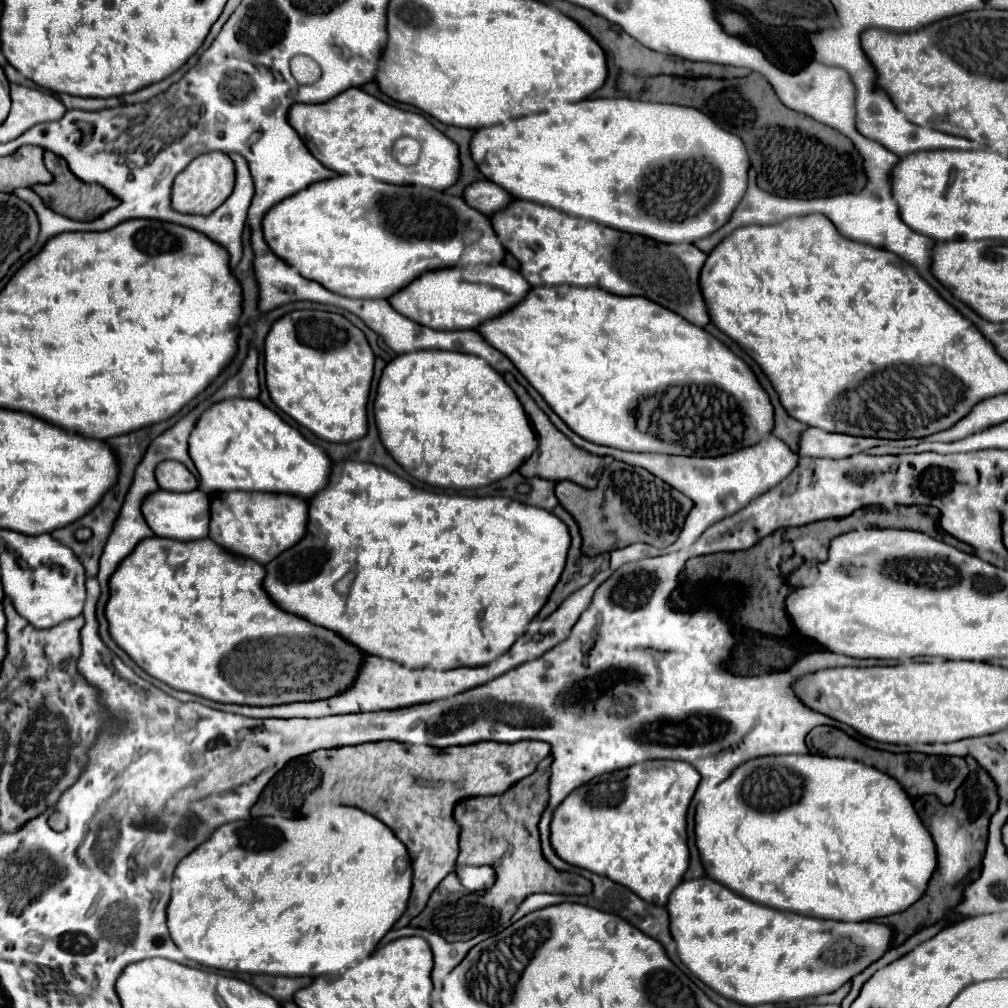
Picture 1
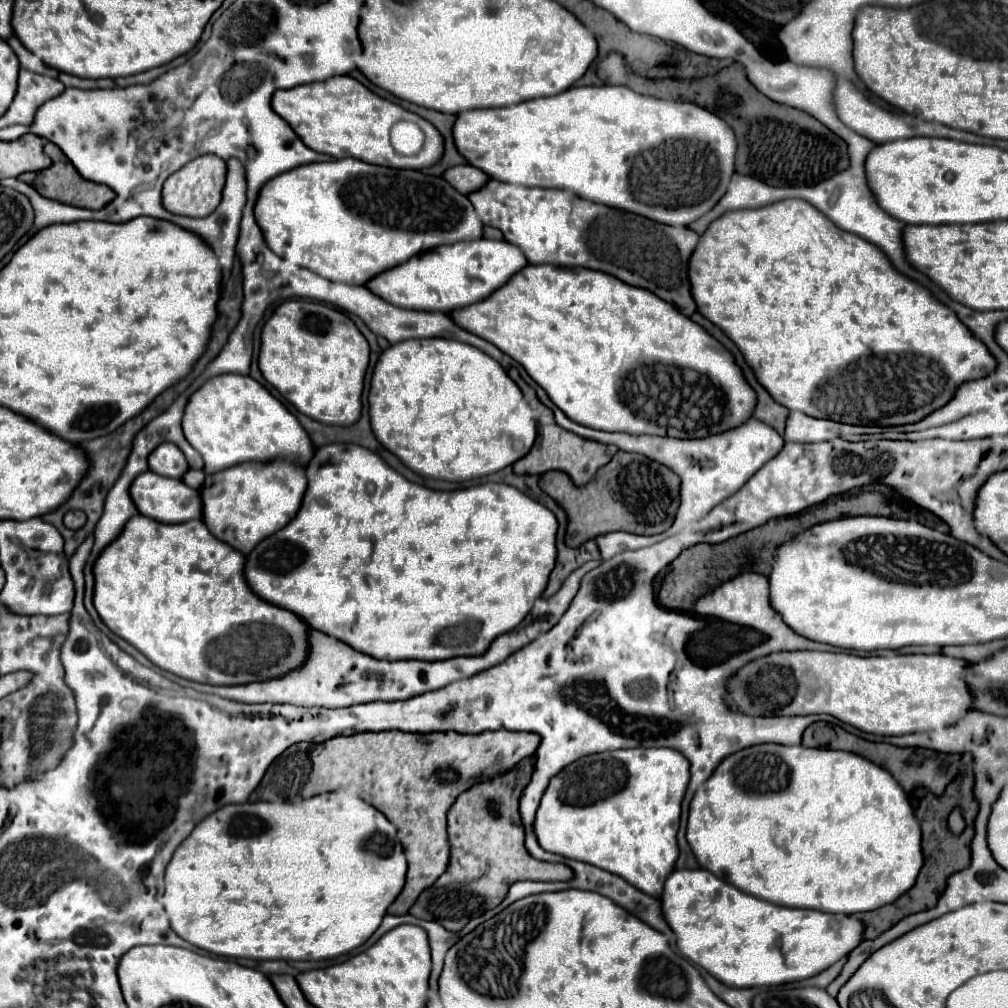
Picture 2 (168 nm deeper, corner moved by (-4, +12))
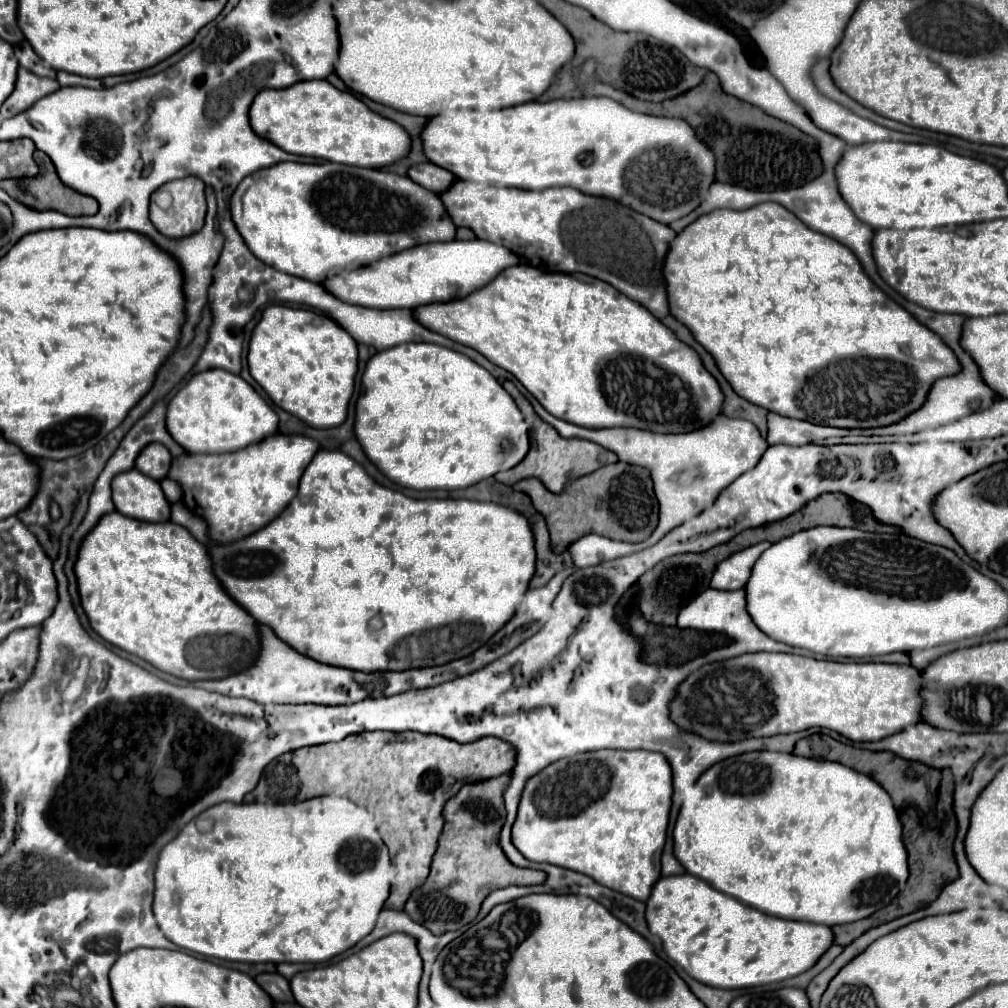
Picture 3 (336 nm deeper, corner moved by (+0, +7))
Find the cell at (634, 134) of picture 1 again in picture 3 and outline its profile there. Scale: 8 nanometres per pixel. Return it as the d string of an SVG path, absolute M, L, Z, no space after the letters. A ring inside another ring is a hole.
M578 97L578 99L556 99L556 101L548 101L548 103L522 103L522 105L514 105L508 109L500 109L500 111L478 111L478 109L456 109L456 111L444 111L436 117L430 117L426 127L420 133L422 139L422 151L426 155L428 161L432 161L434 165L450 171L452 175L456 175L458 179L466 179L466 181L476 181L476 183L484 183L484 185L494 185L494 187L518 187L518 189L548 189L548 187L578 187L582 193L588 195L602 195L602 197L610 197L616 199L620 203L624 203L626 207L644 213L660 223L670 223L676 221L684 215L688 215L690 211L694 211L708 193L708 187L714 183L714 153L696 137L696 131L682 119L668 119L668 117L652 117L652 115L642 115L642 113L634 113L630 109L626 109L624 105L616 103L614 99L608 97Z

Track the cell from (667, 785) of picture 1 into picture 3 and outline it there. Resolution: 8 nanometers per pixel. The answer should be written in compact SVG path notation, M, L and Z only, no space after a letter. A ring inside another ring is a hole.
M614 749L578 753L578 755L564 757L564 759L550 763L540 773L536 773L534 777L528 779L528 785L524 787L522 797L520 797L516 821L512 825L512 843L530 861L550 863L550 865L558 865L564 869L584 873L604 887L610 887L610 889L624 893L624 895L630 895L638 901L646 901L652 891L652 885L656 883L656 879L660 879L660 853L664 847L664 833L668 827L668 813L670 813L670 803L672 803L670 799L672 799L672 769L670 769L668 761L664 759L664 755L658 755L652 751L614 751Z

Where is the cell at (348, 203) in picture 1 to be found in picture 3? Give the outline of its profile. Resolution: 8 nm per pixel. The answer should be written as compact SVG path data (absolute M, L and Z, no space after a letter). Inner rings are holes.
M334 161L332 163L278 163L276 167L266 167L256 171L256 175L248 175L244 177L244 181L236 187L236 191L230 197L230 211L232 211L232 221L236 223L236 229L240 231L244 243L248 243L248 249L252 251L252 255L256 255L258 259L262 259L262 263L268 263L270 267L276 267L282 273L290 273L296 275L300 279L308 279L308 281L316 281L322 283L328 275L336 275L344 269L354 269L354 267L362 267L368 265L372 261L378 261L382 257L388 257L392 253L410 249L414 245L420 243L430 243L430 241L452 241L456 227L452 225L450 217L446 215L446 209L442 205L442 201L438 199L436 193L412 183L408 177L400 177L396 173L386 173L386 171L376 171L376 169L362 169L362 167L350 167L350 165L338 165Z

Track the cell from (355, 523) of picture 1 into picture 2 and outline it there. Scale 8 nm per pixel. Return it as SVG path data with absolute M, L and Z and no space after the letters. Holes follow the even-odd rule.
M326 444L318 448L308 464L306 476L308 476L308 490L302 508L286 528L262 540L246 556L246 580L262 600L292 610L300 618L306 618L310 628L332 634L364 654L386 660L448 660L456 656L484 654L500 634L512 632L524 620L534 600L546 590L548 576L554 570L558 554L556 550L558 520L552 510L528 498L514 486L488 482L452 492L430 490L406 480L402 474L390 468L376 452L362 448L358 444Z

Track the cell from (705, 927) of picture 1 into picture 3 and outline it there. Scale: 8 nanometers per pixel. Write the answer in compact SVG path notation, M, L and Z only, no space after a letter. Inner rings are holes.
M692 875L660 877L654 883L652 895L646 901L646 923L652 935L658 935L662 939L664 953L672 961L676 961L692 979L720 989L756 987L796 977L810 969L834 941L834 935L826 925L786 921L760 913L758 909L748 907L730 895L718 893L708 883Z

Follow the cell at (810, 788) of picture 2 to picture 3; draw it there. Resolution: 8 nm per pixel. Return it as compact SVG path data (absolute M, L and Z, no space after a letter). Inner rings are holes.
M754 751L712 765L696 781L694 791L684 799L680 809L680 819L676 819L672 835L674 835L674 855L682 863L686 873L704 879L708 885L716 887L718 891L724 891L726 895L732 895L734 899L740 899L742 903L756 907L758 911L788 920L808 921L808 923L812 921L828 927L860 921L864 917L870 917L874 911L886 907L904 889L908 879L908 853L902 843L902 823L898 819L898 811L894 809L890 795L874 779L846 765L806 759L792 753Z

